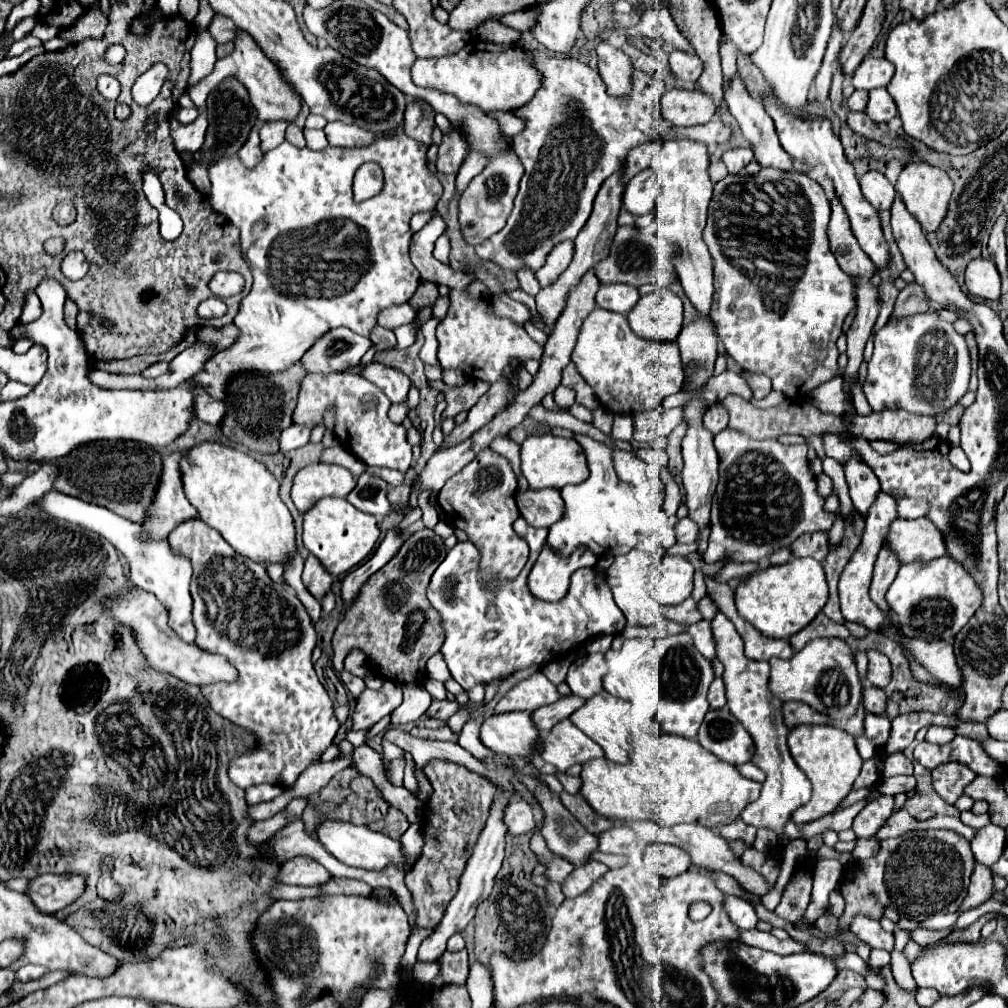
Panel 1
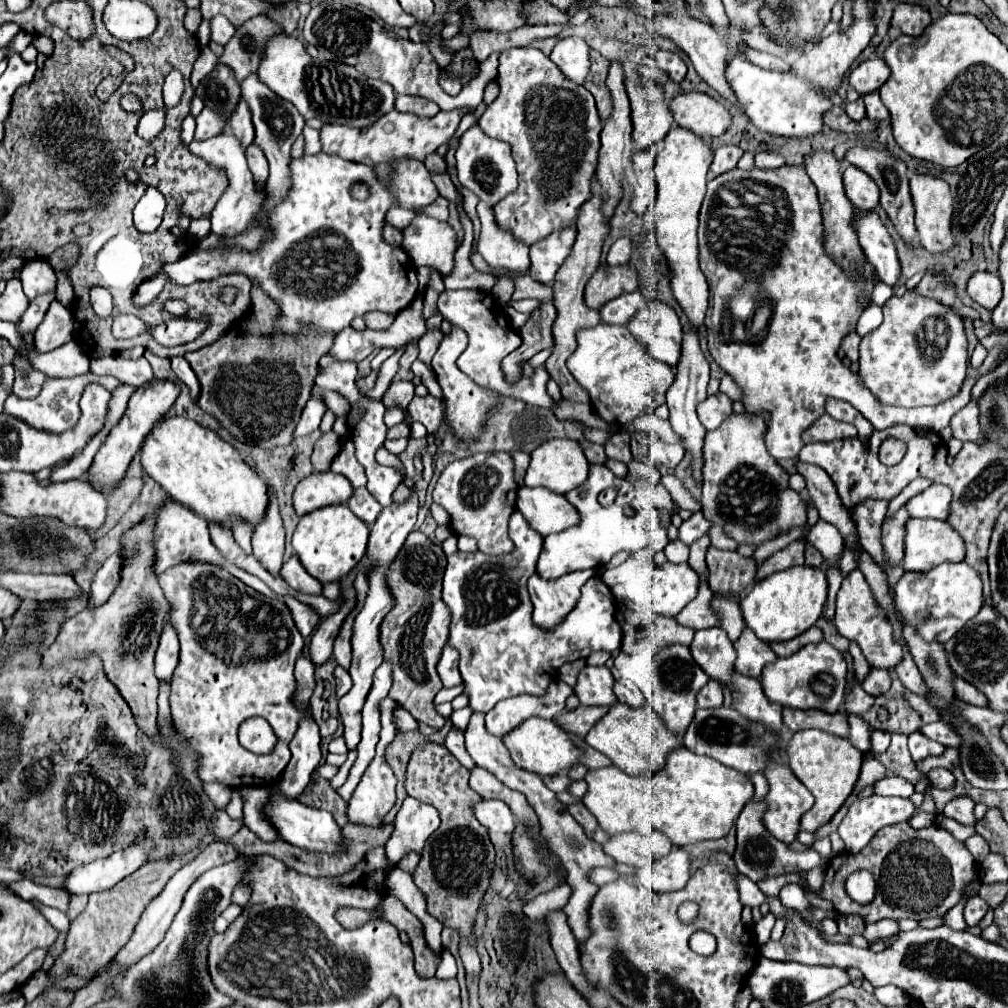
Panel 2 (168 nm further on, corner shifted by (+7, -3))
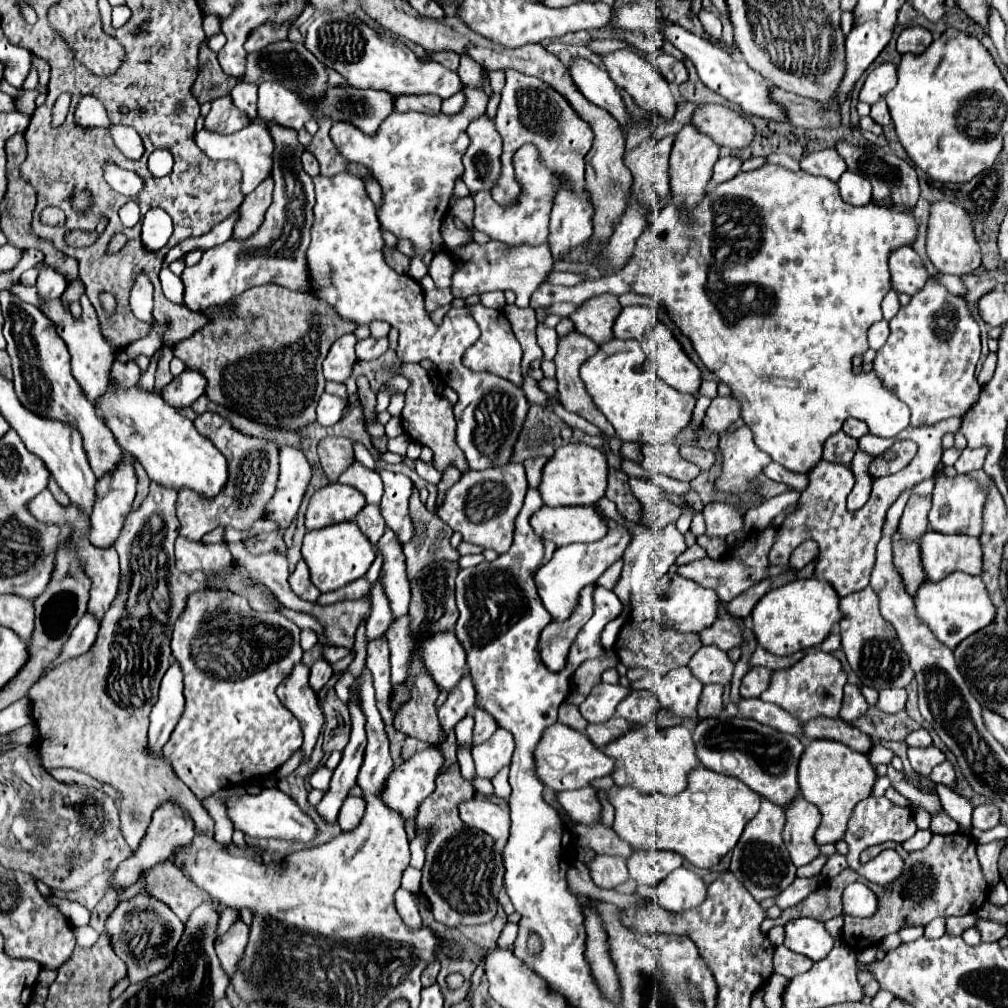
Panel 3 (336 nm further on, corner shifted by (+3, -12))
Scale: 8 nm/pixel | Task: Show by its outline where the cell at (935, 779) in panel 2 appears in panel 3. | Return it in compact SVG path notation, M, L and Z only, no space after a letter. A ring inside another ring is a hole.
M943 761L941 765L937 765L937 767L931 771L929 779L931 779L933 783L941 783L941 785L953 789L953 787L955 787L955 769L953 769L951 761Z

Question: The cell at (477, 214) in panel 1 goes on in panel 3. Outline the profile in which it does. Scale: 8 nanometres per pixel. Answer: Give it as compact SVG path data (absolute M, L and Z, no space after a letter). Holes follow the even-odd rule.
M487 115L473 119L467 127L467 135L471 145L463 155L465 173L461 179L473 193L483 189L489 191L501 171L501 135L495 129L495 121Z

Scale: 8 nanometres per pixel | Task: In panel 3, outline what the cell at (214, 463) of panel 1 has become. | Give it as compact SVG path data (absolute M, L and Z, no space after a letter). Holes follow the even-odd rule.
M109 377L109 387L101 397L97 397L95 411L115 435L119 447L143 465L149 479L169 489L189 487L203 497L215 497L223 489L227 481L225 457L209 439L197 433L191 419L175 411L157 391L145 391L139 387L121 389Z

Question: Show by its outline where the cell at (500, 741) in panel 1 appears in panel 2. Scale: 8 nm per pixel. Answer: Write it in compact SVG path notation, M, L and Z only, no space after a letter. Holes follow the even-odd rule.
M527 718L523 724L513 728L509 734L505 734L503 744L507 746L511 760L515 762L517 768L535 772L539 776L553 776L559 774L561 770L577 764L579 750L577 746L569 740L569 734L561 730L553 720L543 720L543 718Z

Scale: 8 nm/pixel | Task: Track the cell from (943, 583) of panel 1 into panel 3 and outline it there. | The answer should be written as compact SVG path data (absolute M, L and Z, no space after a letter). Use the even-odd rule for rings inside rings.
M959 571L947 575L943 581L937 583L929 581L921 585L915 597L915 609L921 621L925 621L929 629L937 635L937 639L949 645L949 649L955 649L965 637L981 631L995 619L995 605L987 595L983 579Z

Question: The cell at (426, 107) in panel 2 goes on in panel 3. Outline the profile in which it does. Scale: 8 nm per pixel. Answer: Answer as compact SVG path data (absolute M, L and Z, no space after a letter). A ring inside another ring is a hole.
M433 95L395 97L393 105L401 113L407 113L407 111L419 111L419 113L427 113L427 115L441 113L441 97L433 97Z

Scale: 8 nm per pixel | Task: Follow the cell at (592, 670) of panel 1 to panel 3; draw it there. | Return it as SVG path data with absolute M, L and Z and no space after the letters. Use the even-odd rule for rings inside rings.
M599 683L593 687L589 697L579 705L581 715L589 723L605 723L613 717L617 705L629 695L629 689L621 685L605 685Z

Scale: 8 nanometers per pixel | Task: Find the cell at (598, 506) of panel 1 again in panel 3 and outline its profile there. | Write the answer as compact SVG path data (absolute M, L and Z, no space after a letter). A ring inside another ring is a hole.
M605 519L605 521L609 521L609 537L603 537L601 541L589 543L589 545L565 545L565 547L559 547L555 551L553 559L537 571L535 581L537 581L539 597L541 597L543 605L545 605L545 609L551 613L553 621L569 619L573 609L577 607L579 591L585 585L593 585L599 579L599 575L611 563L615 563L623 555L623 551L627 549L627 545L631 541L629 531L625 527L621 527L621 525L617 525L611 519Z

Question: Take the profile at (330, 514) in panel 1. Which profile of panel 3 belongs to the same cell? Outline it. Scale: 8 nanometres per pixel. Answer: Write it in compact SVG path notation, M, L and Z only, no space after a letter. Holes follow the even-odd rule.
M345 521L341 525L329 525L319 531L307 531L303 541L303 559L309 565L313 585L321 593L329 593L363 577L375 559L375 551L367 537L361 533L359 525L355 521Z

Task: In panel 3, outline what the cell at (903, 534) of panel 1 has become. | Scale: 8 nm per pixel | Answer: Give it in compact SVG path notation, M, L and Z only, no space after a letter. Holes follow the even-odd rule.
M925 533L921 537L921 561L929 581L941 581L953 571L981 575L983 553L977 537Z

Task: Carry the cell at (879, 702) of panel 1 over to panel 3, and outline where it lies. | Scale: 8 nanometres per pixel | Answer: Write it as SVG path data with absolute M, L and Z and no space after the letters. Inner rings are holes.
M847 683L843 691L845 691L845 695L843 695L843 707L841 707L839 717L841 717L843 721L851 723L853 719L861 717L861 715L869 709L869 705L867 705L867 701L865 701L865 697L861 695L861 691L859 691L857 685Z

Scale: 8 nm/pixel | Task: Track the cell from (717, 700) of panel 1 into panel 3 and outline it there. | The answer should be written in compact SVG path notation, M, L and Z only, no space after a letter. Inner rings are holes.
M711 683L711 685L705 685L703 687L703 693L699 697L699 715L701 717L713 717L713 715L719 715L723 711L723 705L721 705L721 695L723 695L723 685L717 685L717 683Z

